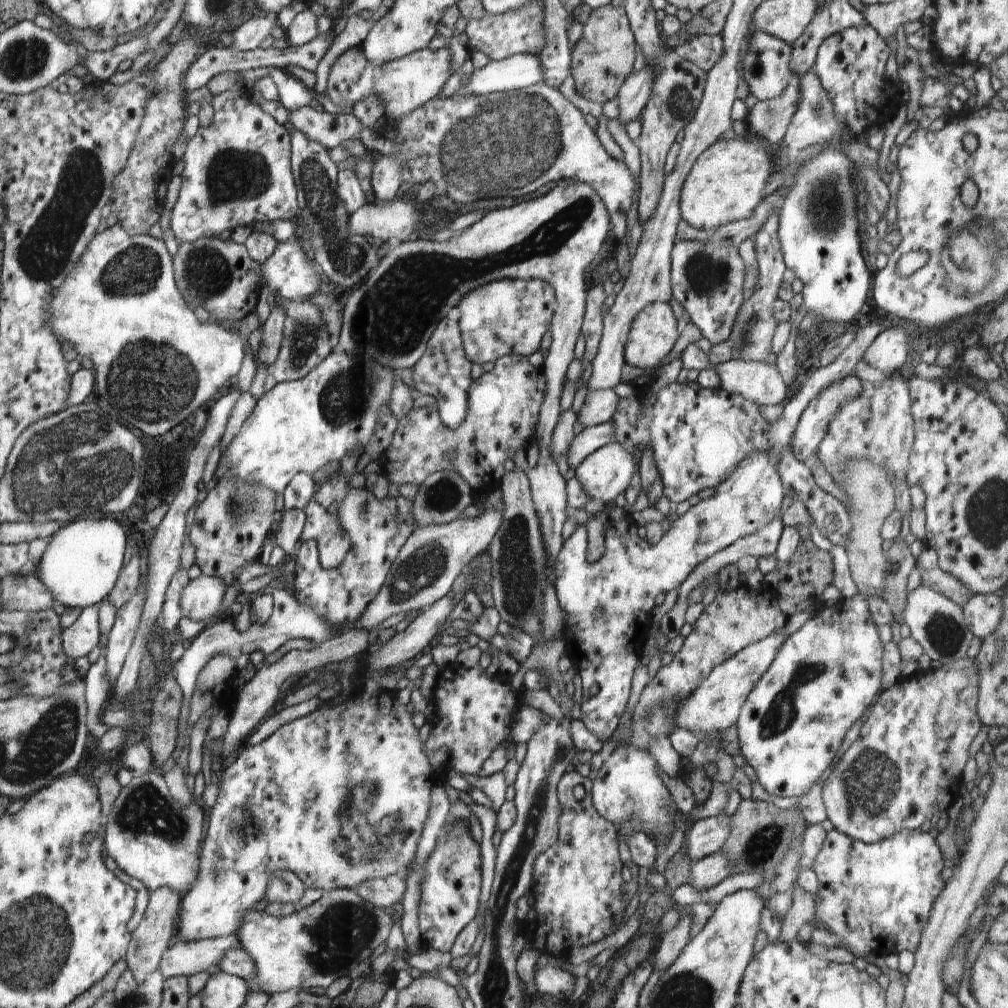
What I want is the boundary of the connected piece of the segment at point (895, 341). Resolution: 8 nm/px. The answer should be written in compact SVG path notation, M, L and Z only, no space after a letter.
M884 328L866 350L863 360L882 372L897 374L909 362L909 344L904 328Z

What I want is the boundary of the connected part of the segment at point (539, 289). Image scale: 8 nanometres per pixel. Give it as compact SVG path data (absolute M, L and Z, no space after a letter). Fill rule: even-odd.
M500 278L468 290L453 313L459 322L466 358L471 364L483 365L508 354L528 357L540 351L542 338L550 328L556 300L554 288L540 278Z

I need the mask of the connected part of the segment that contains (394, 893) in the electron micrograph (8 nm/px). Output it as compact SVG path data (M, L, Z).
M392 875L385 878L370 879L366 884L362 882L358 888L354 888L360 898L372 902L374 907L390 908L402 902L402 896L406 892L406 879L401 875Z

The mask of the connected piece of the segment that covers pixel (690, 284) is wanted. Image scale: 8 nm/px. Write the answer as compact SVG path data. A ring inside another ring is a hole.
M678 240L672 250L672 295L712 345L729 341L744 296L745 263L732 244Z

